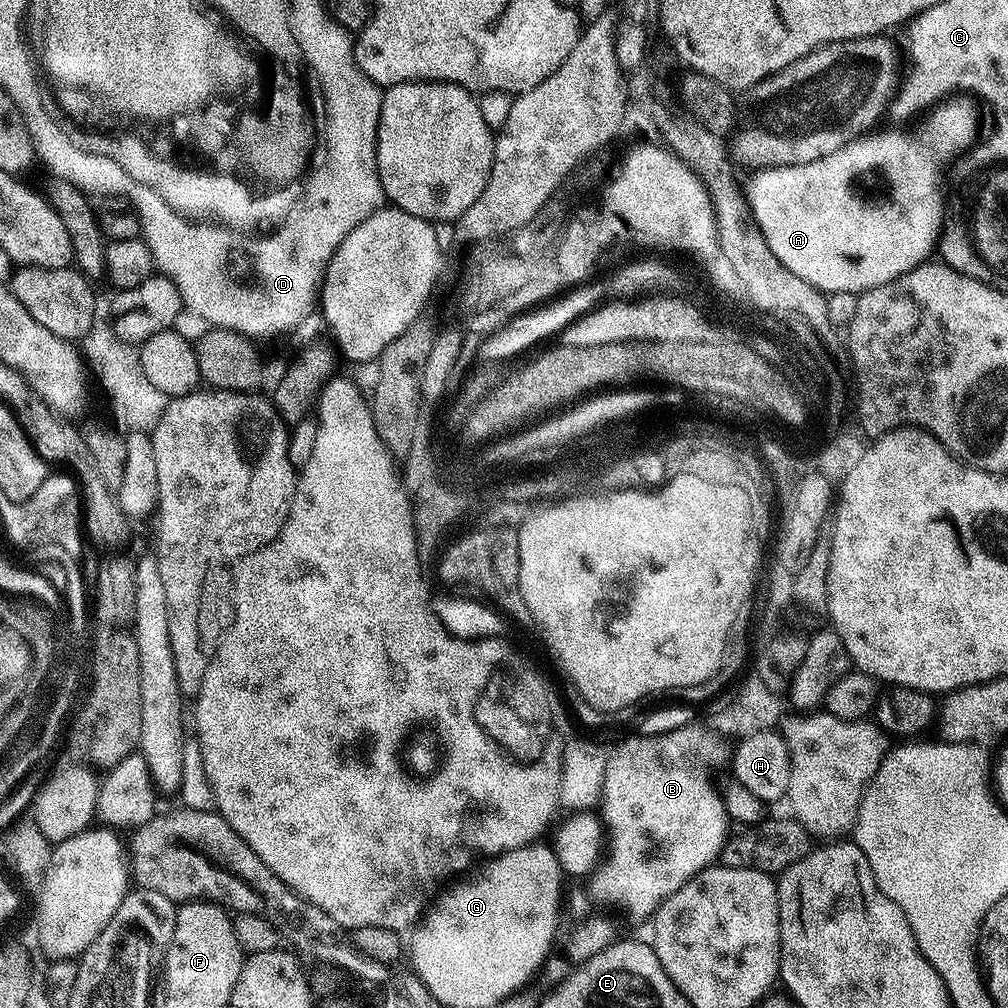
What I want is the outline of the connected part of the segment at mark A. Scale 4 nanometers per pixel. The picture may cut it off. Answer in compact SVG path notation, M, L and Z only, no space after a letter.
M944 98L931 109L932 113L928 116L928 128L932 131L932 144L924 136L919 136L916 132L908 130L882 130L883 128L867 132L856 140L846 142L834 154L826 154L826 158L818 158L814 162L805 164L795 164L794 166L782 166L781 168L765 168L757 171L752 181L746 184L746 195L752 214L763 221L764 228L767 229L768 241L774 250L774 258L786 266L798 278L810 282L819 292L833 294L840 288L840 284L860 284L860 292L869 292L877 284L885 284L895 277L906 274L914 270L920 264L929 259L928 256L937 251L942 229L946 224L946 200L944 204L944 164L948 164L964 147L971 147L972 140L976 136L976 108L968 100L952 100L956 98Z

